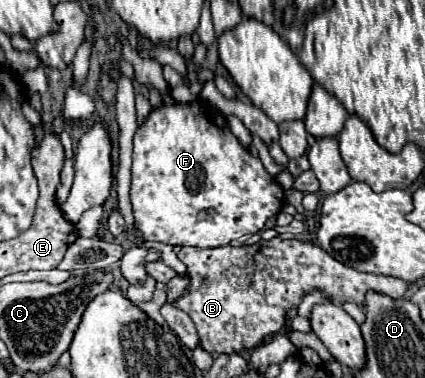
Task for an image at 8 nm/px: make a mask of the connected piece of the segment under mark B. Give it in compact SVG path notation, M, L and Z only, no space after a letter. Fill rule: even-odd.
M297 238L283 240L259 240L253 246L233 248L181 248L179 260L193 270L189 274L187 292L173 300L177 308L187 312L201 336L201 348L209 354L229 354L257 348L269 336L281 332L285 314L297 308L301 300L313 292L323 292L331 302L353 302L365 306L365 294L369 290L387 294L391 298L403 298L409 284L393 276L377 276L353 270L329 256L321 246L313 242L299 242Z

